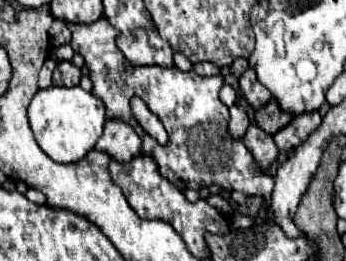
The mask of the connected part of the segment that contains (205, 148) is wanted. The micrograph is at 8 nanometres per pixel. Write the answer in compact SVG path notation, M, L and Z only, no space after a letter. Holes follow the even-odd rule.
M100 17L98 21L90 25L68 25L72 31L72 49L74 53L80 53L90 69L90 81L92 81L92 93L102 99L106 107L106 117L120 119L130 123L136 133L142 137L142 151L146 155L152 155L158 163L158 169L162 177L170 181L184 179L190 189L210 187L212 183L226 189L226 191L242 191L246 195L260 195L264 199L264 205L270 203L272 187L274 187L274 175L258 167L252 153L246 149L242 139L232 139L228 135L228 107L220 101L218 91L224 85L222 75L214 77L200 77L194 71L180 71L176 67L134 67L126 69L128 61L122 55L122 51L116 45L116 29L108 23L106 17ZM138 95L146 101L150 111L160 117L168 131L168 145L158 145L156 139L152 139L140 123L134 119L130 111L130 97Z

